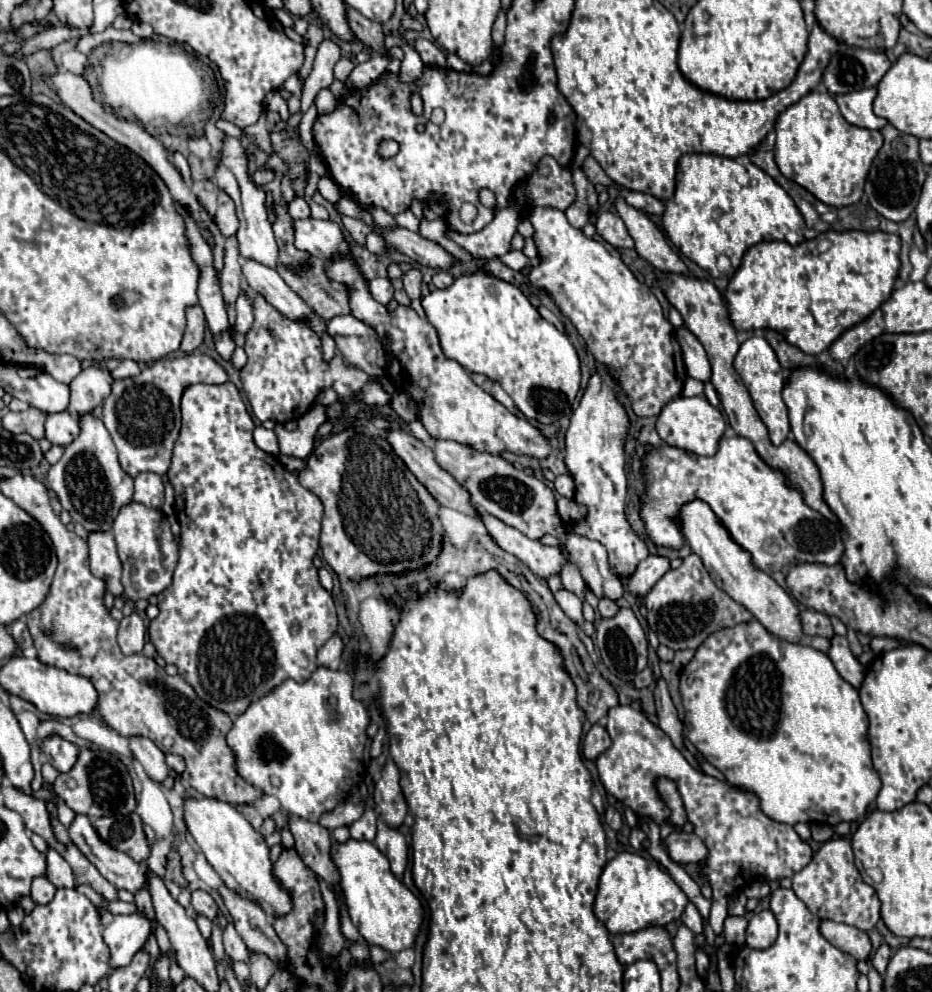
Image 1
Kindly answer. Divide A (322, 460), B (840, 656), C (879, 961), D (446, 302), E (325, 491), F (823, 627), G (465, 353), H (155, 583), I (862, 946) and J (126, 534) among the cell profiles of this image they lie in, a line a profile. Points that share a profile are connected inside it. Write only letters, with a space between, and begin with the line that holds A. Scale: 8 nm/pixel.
A E
B
C
D G
F
H J
I

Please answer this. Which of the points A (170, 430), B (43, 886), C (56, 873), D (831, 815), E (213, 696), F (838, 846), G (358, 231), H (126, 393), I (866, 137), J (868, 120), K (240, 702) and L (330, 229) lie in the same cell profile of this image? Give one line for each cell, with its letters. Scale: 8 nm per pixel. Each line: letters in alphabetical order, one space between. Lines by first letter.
A H
B
C
D
E K
F
G
I
J
L

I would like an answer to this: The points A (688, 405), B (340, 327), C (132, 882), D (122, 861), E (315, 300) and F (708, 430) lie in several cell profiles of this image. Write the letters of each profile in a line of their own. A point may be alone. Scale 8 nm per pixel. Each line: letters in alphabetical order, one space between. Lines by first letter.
A F
B
C D
E

